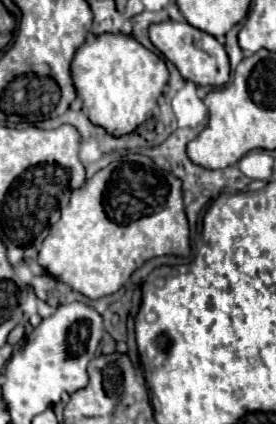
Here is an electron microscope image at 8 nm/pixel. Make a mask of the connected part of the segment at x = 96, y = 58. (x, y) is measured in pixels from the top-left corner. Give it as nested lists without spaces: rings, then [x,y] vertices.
[[[107,32],[95,36],[77,50],[71,72],[77,94],[83,100],[83,110],[89,114],[91,122],[115,136],[133,132],[149,118],[149,112],[163,94],[169,78],[165,62],[155,52],[147,50],[133,36]]]

